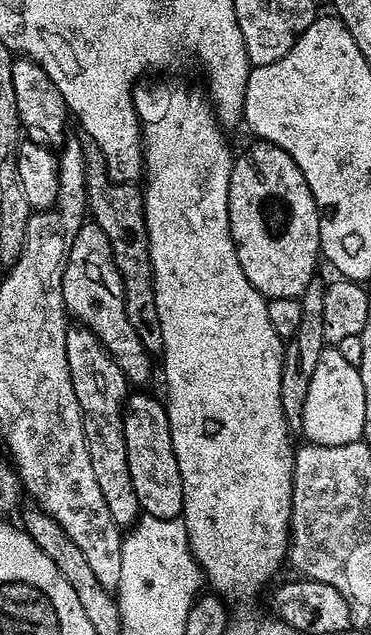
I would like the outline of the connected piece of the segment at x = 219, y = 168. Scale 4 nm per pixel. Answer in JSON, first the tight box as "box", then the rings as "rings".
{"box":[132,80,294,601],"rings":[[[168,80],[165,84],[152,84],[149,88],[137,87],[132,93],[132,105],[136,107],[136,115],[142,125],[142,155],[144,171],[142,195],[144,198],[144,221],[148,235],[148,249],[152,263],[152,285],[154,286],[154,302],[158,310],[158,322],[162,330],[164,350],[164,388],[168,391],[166,407],[170,434],[174,442],[174,454],[178,458],[178,470],[182,474],[182,494],[184,495],[184,511],[182,519],[188,531],[188,541],[192,557],[200,565],[203,579],[213,593],[219,594],[225,601],[248,600],[255,592],[260,592],[276,576],[280,567],[285,567],[288,554],[288,537],[290,514],[292,513],[292,471],[294,470],[293,433],[290,431],[284,411],[282,410],[282,366],[284,365],[285,341],[274,334],[274,326],[270,326],[268,300],[242,274],[242,266],[238,262],[238,254],[234,246],[234,238],[230,234],[230,218],[228,217],[228,179],[232,173],[234,152],[228,149],[224,141],[225,129],[216,119],[216,113],[207,97],[191,92],[184,84],[175,84]]]}

